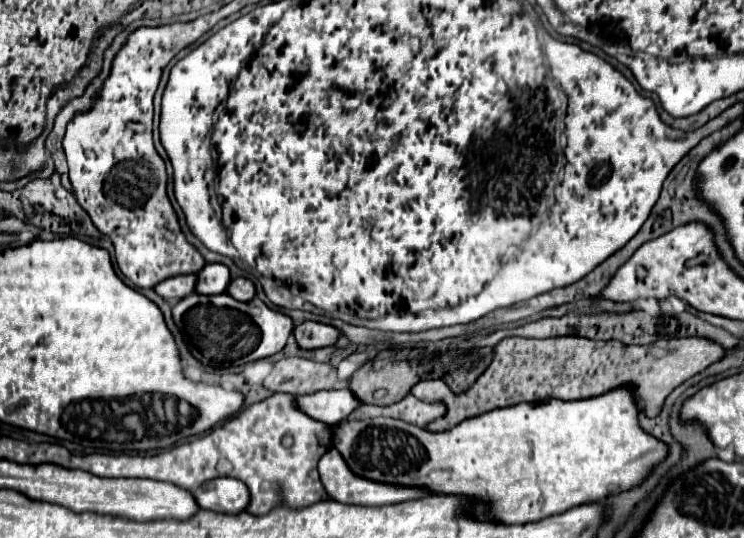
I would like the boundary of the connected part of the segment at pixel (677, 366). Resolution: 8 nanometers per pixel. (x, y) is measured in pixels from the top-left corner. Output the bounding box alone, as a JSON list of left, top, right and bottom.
[412,335,726,431]

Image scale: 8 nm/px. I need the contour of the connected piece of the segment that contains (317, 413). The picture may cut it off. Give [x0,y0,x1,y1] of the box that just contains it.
[298,389,360,425]

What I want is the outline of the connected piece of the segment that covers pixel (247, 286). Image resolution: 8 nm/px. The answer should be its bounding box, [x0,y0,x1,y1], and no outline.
[226,277,256,301]

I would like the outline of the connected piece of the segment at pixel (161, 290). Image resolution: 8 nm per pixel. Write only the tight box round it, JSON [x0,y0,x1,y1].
[154,275,198,301]

